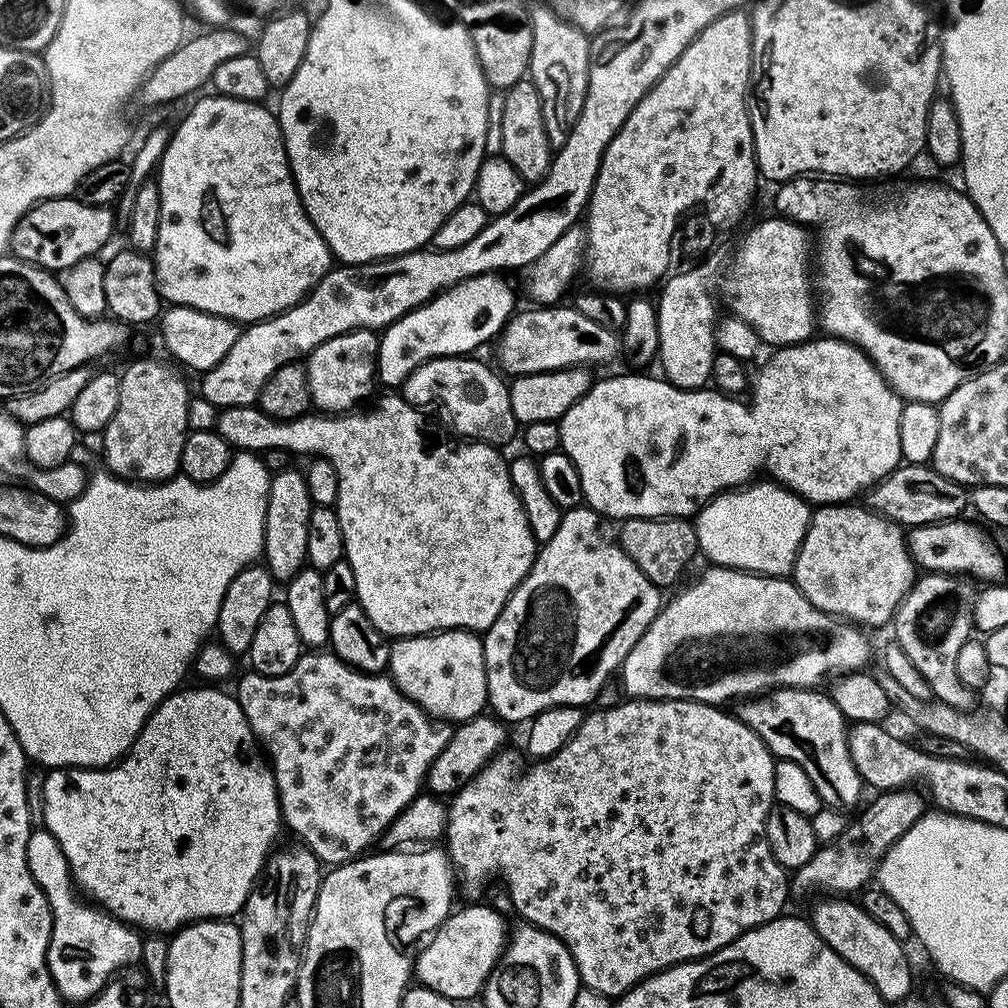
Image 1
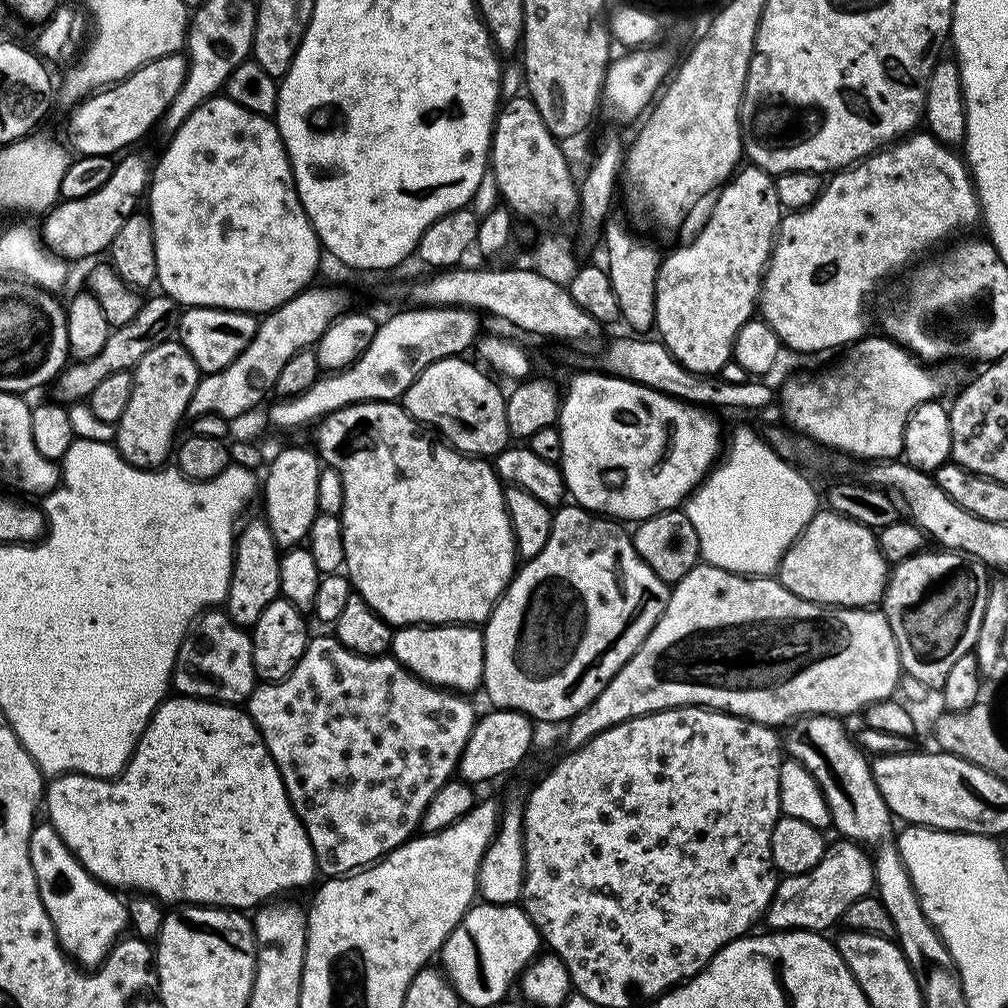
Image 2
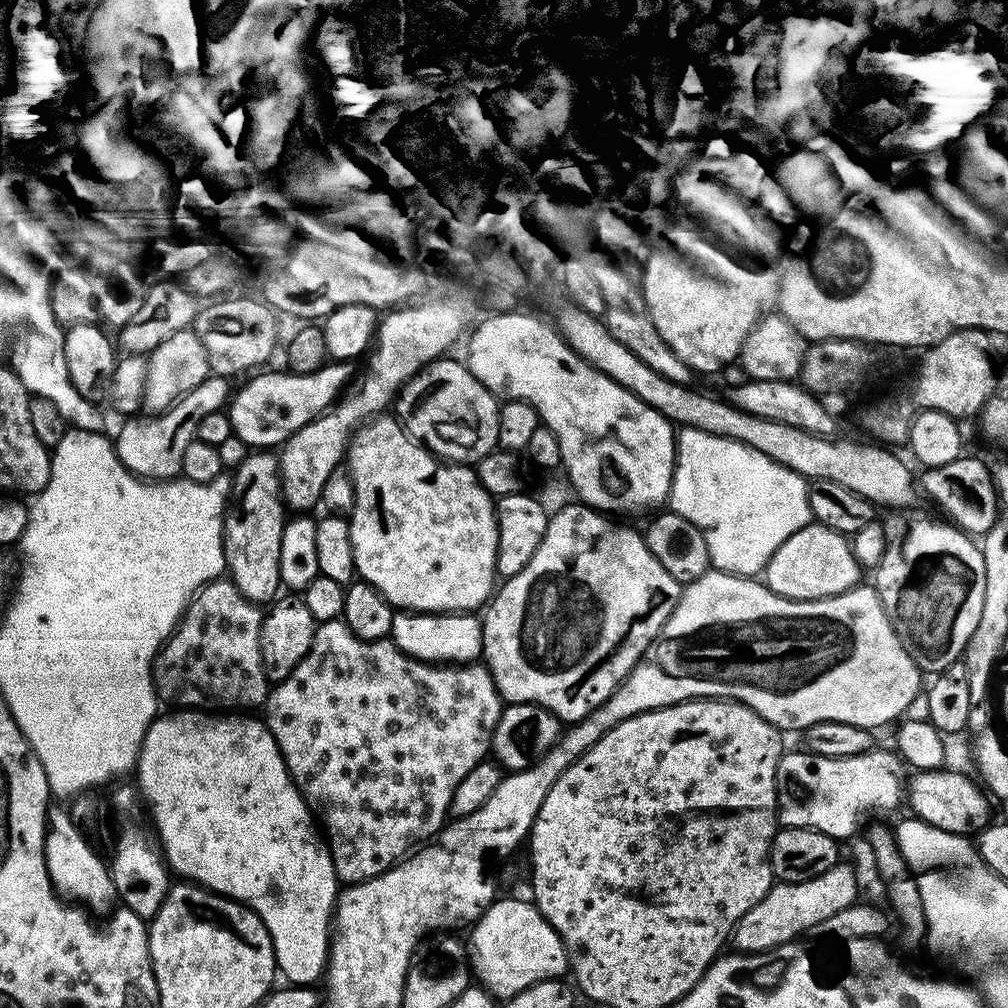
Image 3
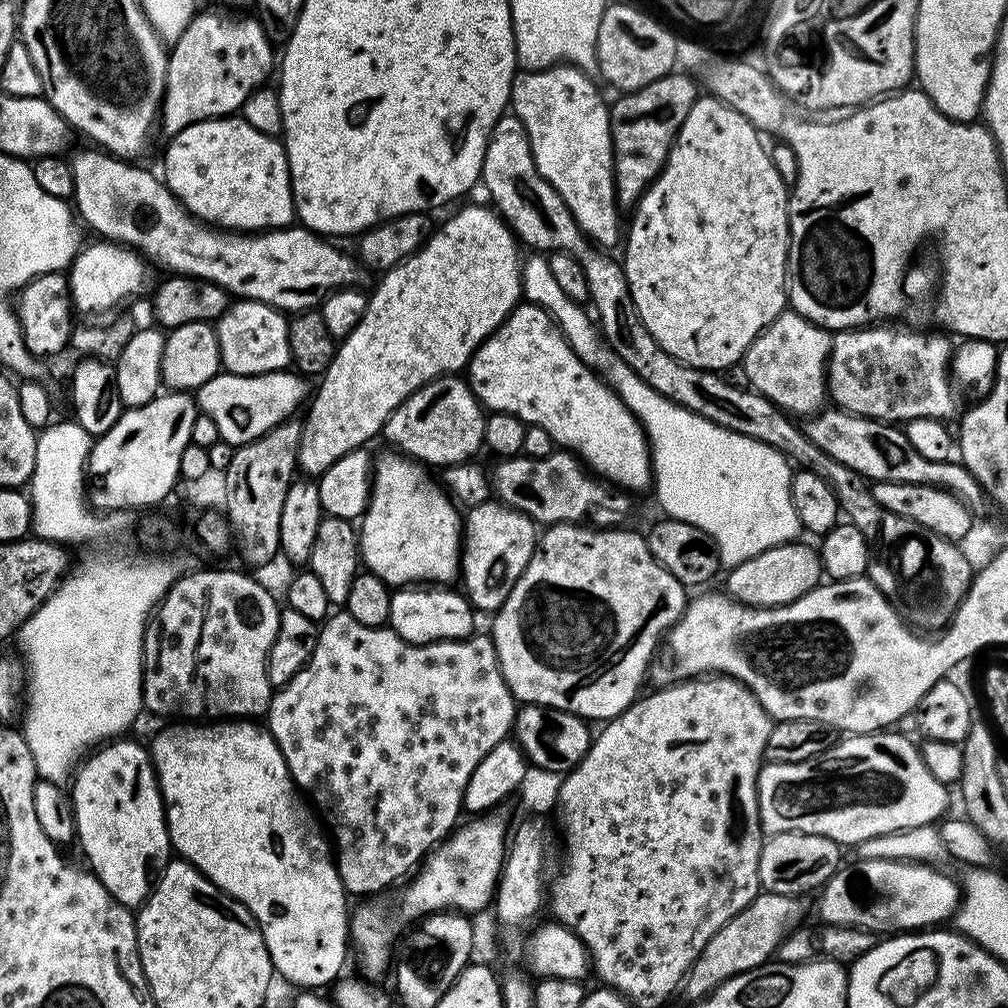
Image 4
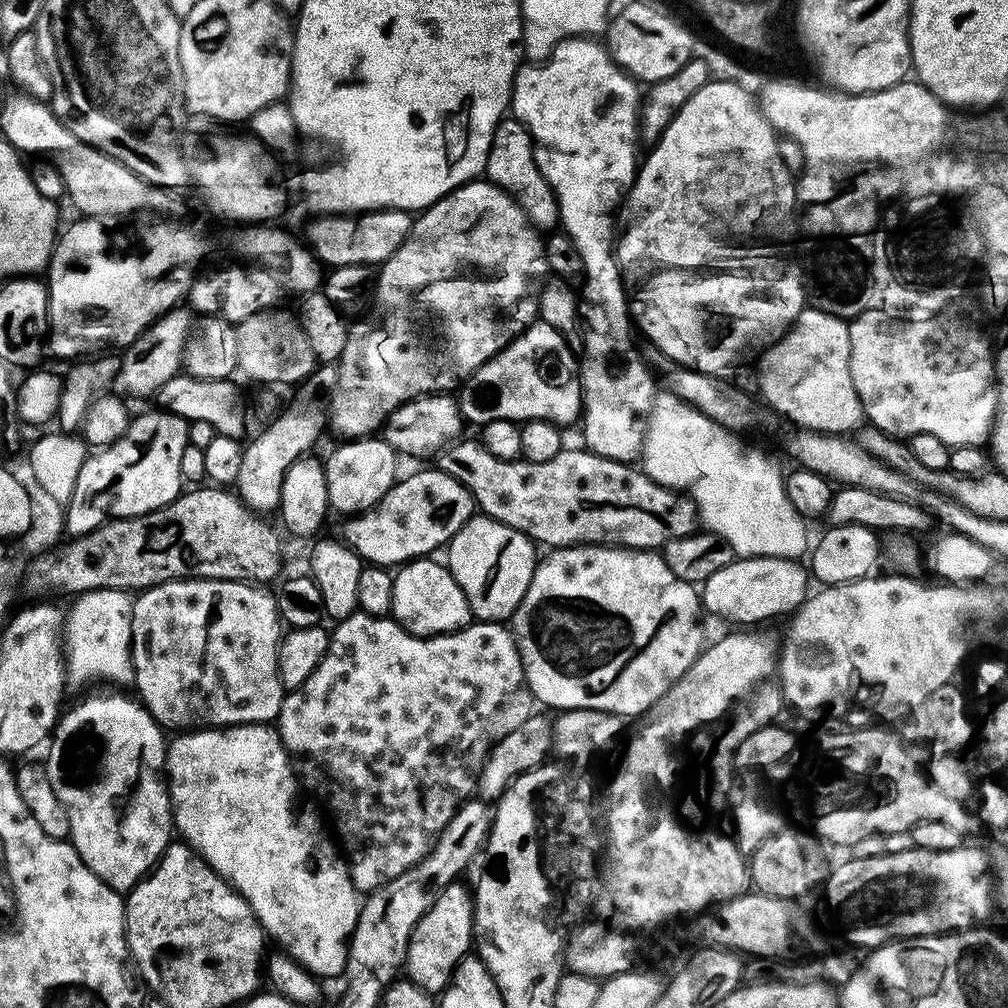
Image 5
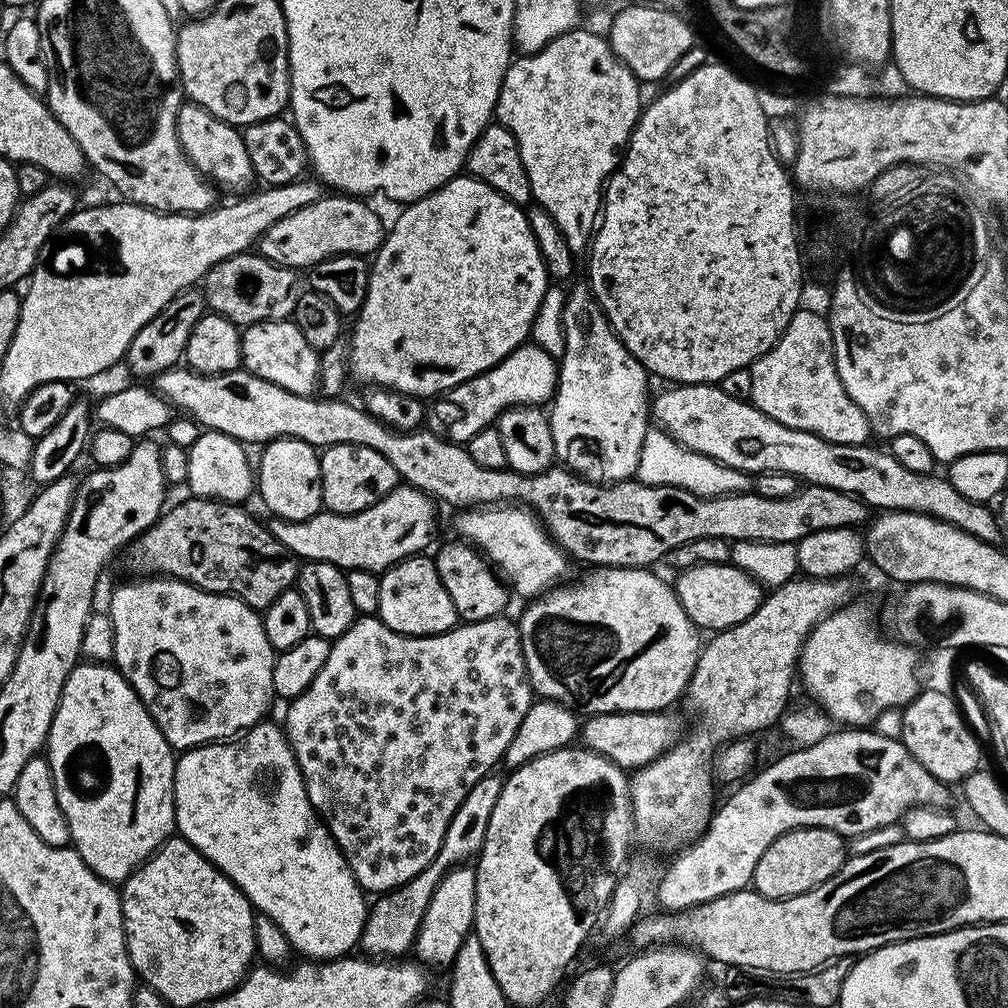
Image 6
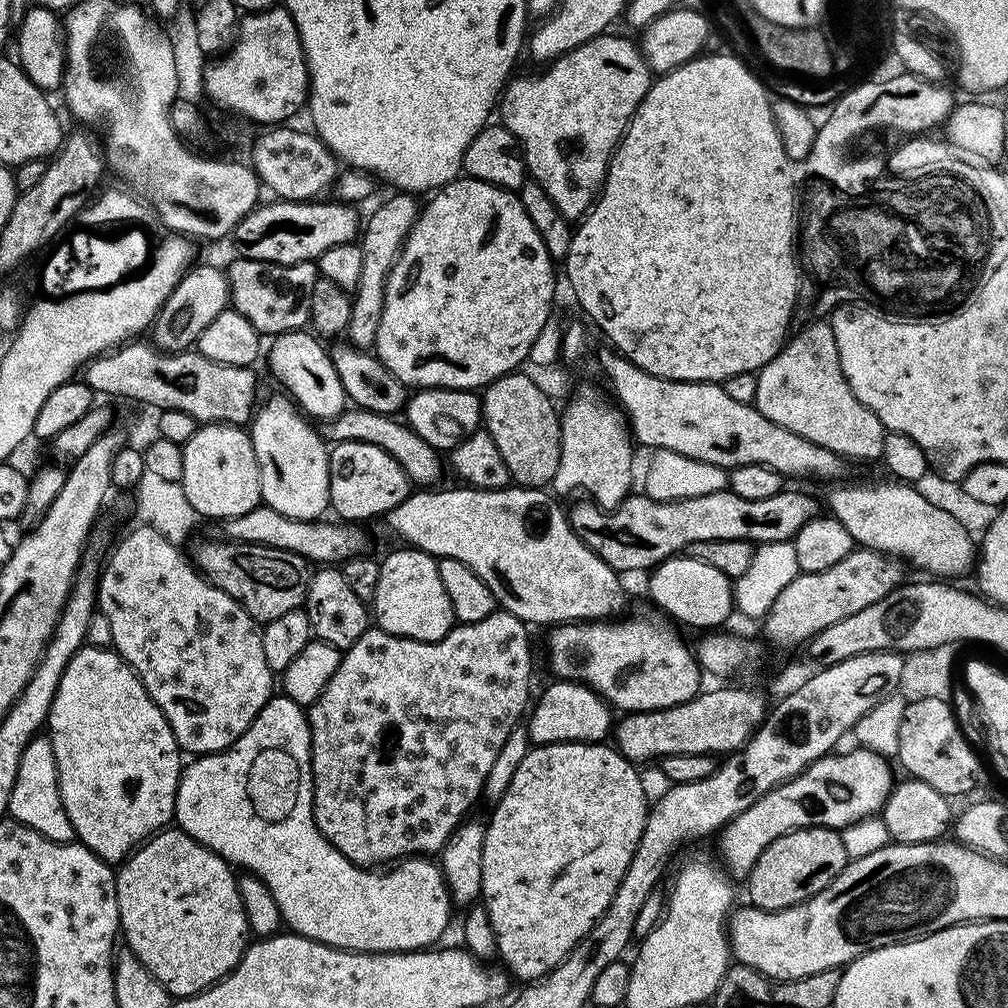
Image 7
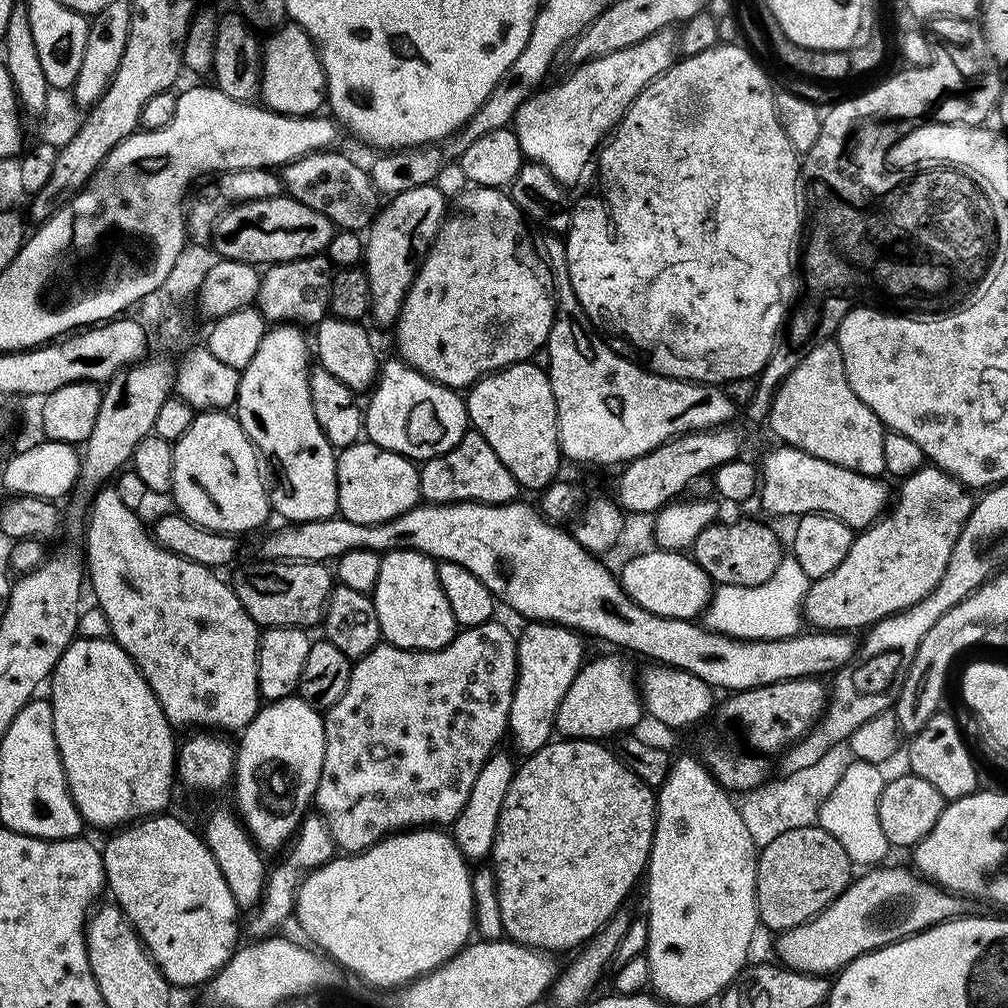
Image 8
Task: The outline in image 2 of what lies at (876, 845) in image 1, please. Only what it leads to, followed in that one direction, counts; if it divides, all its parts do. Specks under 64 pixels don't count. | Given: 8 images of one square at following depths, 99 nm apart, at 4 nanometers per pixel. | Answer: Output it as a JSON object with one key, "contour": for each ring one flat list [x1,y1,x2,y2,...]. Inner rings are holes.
{"contour":[[840,838,837,841,837,844,827,845,822,862,818,862,814,870,806,870,806,874,797,876,784,876,777,883,774,898,762,917,769,929,790,932,801,928,803,932,827,933,827,928,843,917,846,906,873,891,876,875,871,855,851,840]]}

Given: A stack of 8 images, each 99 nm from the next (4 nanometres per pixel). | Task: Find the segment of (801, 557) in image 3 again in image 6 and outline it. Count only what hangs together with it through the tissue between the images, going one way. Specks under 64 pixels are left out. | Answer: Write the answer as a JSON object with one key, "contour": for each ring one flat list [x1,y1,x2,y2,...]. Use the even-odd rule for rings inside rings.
{"contour":[[731,562,686,568,677,576,680,577,674,580,676,597,700,630,723,630,734,627,738,622,746,622,746,618,758,611,762,603,761,585]]}

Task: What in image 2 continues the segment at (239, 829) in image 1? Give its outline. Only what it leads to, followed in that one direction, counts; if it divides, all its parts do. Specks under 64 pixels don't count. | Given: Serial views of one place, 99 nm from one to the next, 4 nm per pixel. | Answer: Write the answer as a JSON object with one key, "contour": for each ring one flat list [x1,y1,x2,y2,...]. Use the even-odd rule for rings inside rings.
{"contour":[[179,694,169,695,154,710,146,730,140,735,140,741,132,751,128,765,119,776,83,776,80,772,57,776,47,785,42,800,46,808,48,804,47,823,60,835,64,845,95,880,102,881,113,890,129,888,129,893,151,896,164,906,211,906,233,910,256,910,265,902,283,897,280,896,283,892,306,887,315,876,318,876,312,843,288,800,284,783,278,774,278,766,274,758,270,758,270,750,266,750,266,742,256,728,256,723,248,717,243,707,234,704,196,700,193,696]]}

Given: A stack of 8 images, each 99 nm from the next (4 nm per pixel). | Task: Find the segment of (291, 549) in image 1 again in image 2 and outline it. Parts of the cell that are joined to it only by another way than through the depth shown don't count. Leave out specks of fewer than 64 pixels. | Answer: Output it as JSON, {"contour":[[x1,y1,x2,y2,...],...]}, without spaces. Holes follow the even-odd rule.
{"contour":[[311,447,284,448,267,465,268,473,262,476,262,496,264,492,264,512,262,519,268,524,276,547,281,550,299,548,314,526,314,518,320,512,318,506,318,474,322,461]]}

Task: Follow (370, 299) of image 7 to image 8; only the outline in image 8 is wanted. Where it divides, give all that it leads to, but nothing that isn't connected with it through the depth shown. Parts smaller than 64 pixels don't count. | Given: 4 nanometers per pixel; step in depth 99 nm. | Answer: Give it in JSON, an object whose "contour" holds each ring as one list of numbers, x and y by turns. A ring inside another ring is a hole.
{"contour":[[435,183,414,186,414,190,402,190,402,194,391,197,379,209,367,229,362,267,370,282,370,316,376,319,378,327,391,329,399,318,402,302,414,282,420,261,428,255,428,245,434,242,440,225,446,219,444,203,446,197]]}

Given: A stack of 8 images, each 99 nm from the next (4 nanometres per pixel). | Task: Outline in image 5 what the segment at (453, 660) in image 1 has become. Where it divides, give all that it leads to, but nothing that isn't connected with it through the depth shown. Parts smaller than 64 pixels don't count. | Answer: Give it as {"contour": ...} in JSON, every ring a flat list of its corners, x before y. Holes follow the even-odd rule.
{"contour":[[436,558,409,560,393,575,390,616,411,636,442,636,459,632,473,619,466,594,462,594,452,573]]}

